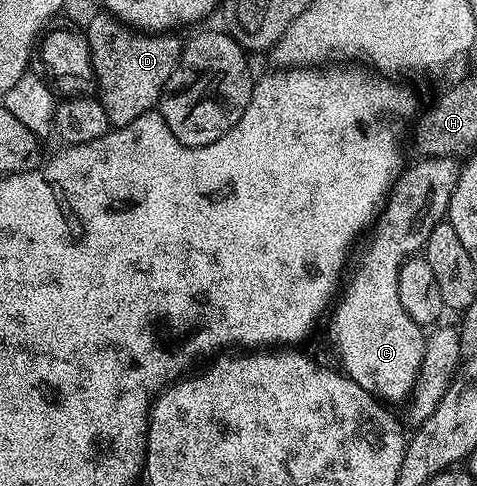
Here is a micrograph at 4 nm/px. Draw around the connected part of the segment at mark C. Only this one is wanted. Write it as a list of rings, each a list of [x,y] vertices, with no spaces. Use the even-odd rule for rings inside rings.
[[[424,157],[417,161],[421,162],[398,174],[379,217],[372,223],[373,235],[365,246],[365,255],[358,260],[349,283],[344,283],[332,307],[333,346],[341,361],[340,369],[359,388],[385,404],[404,403],[412,395],[427,337],[422,326],[415,324],[399,304],[399,268],[424,247],[431,228],[448,215],[449,195],[459,173],[453,158]]]

